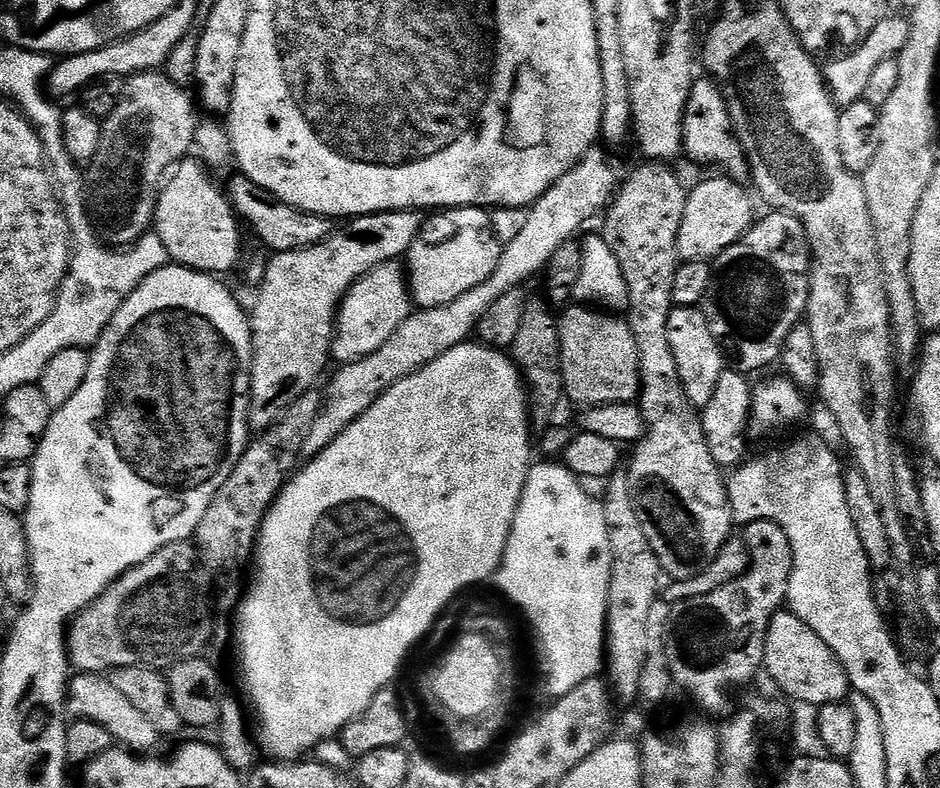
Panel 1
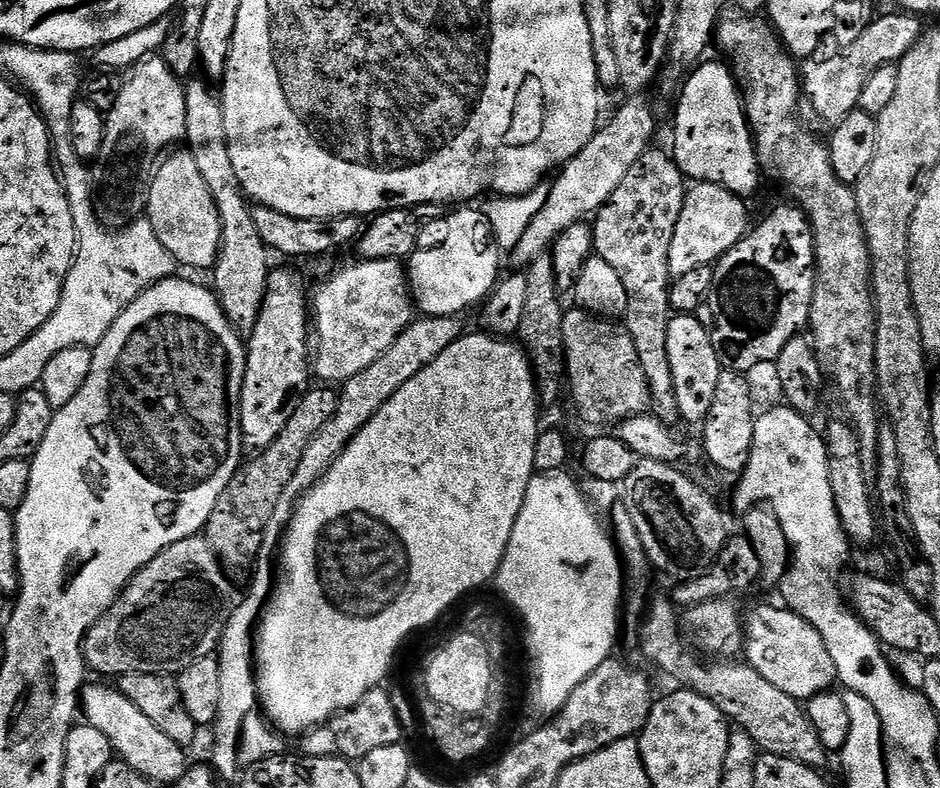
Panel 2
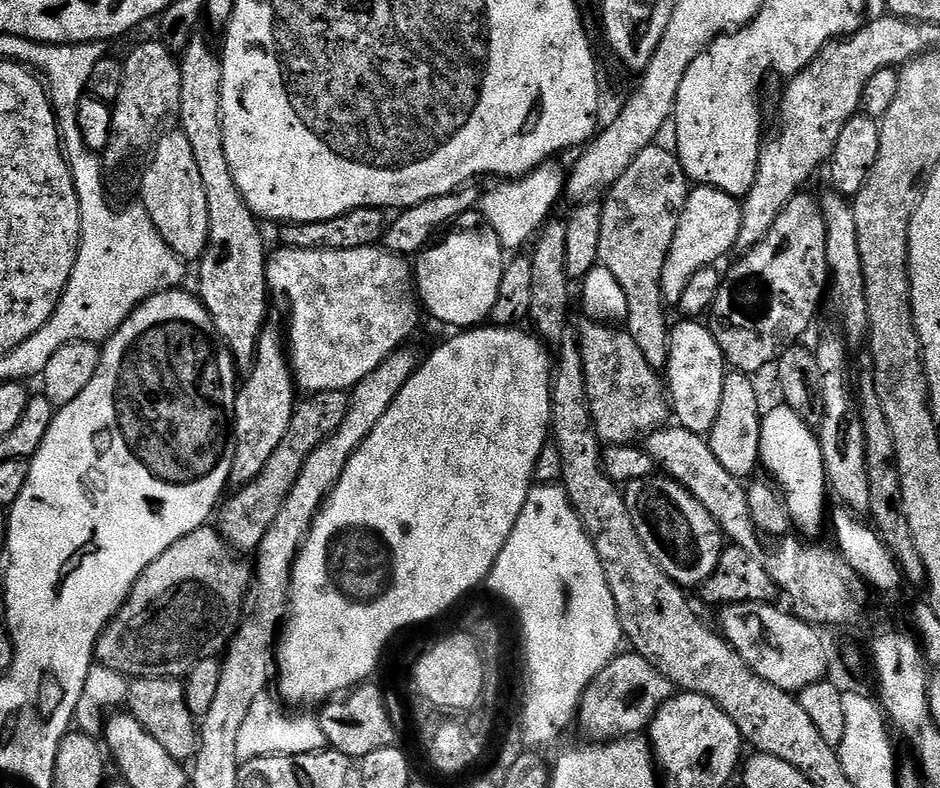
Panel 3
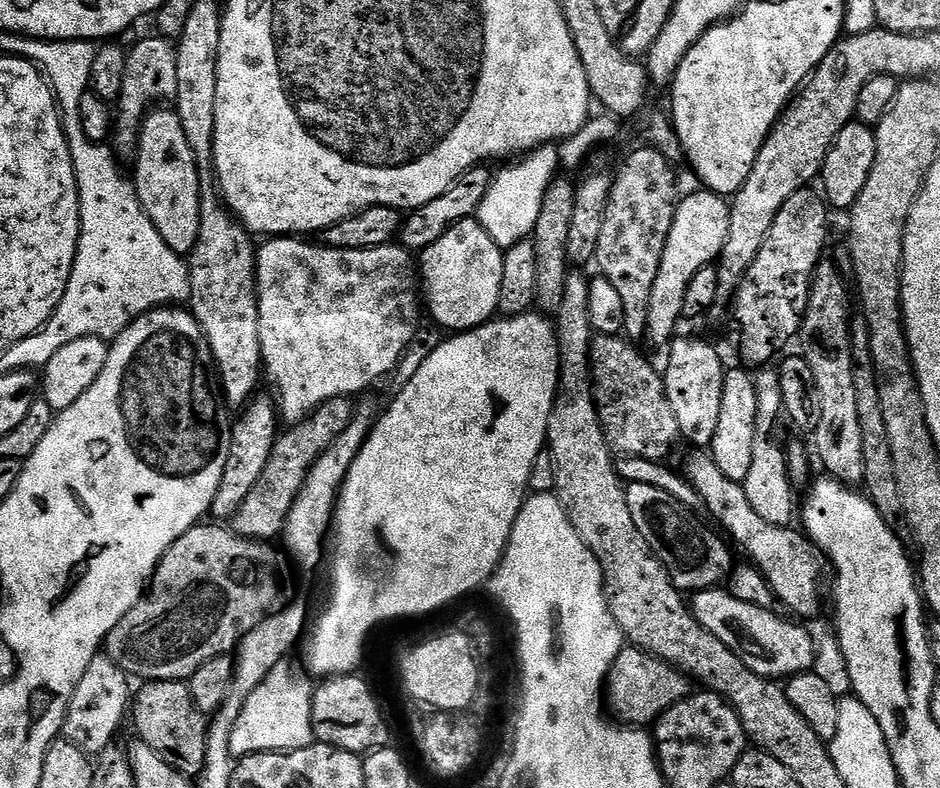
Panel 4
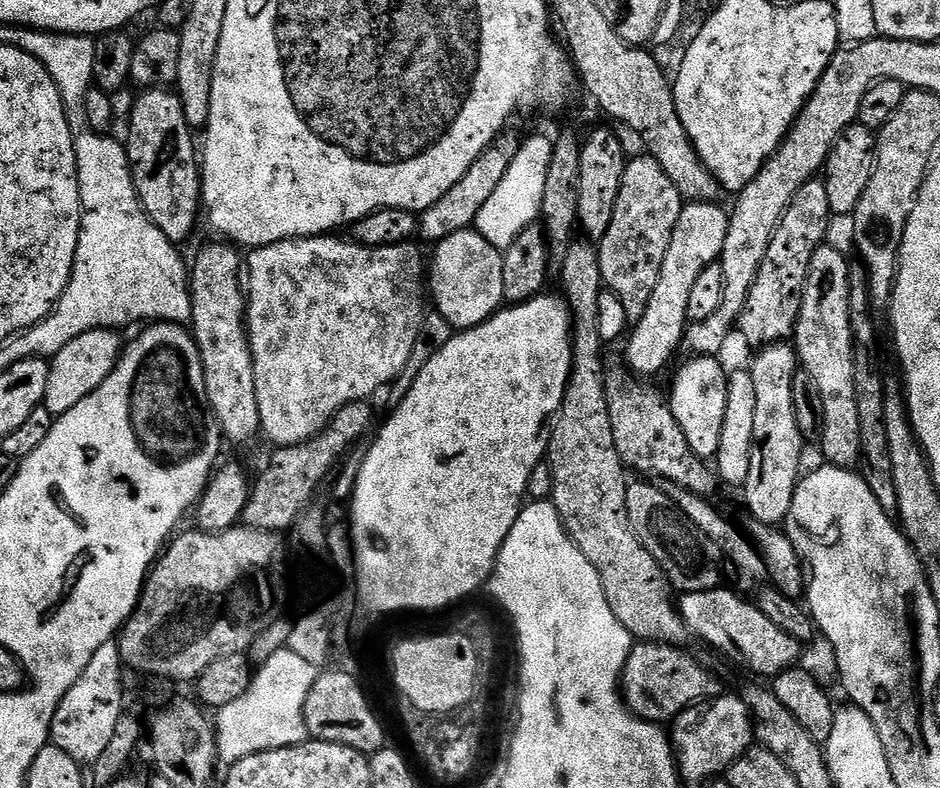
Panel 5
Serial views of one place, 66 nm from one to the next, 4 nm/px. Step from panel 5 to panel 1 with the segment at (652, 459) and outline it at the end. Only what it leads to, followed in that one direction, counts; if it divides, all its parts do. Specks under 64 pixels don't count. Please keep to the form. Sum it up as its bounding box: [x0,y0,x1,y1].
[558,306,640,409]

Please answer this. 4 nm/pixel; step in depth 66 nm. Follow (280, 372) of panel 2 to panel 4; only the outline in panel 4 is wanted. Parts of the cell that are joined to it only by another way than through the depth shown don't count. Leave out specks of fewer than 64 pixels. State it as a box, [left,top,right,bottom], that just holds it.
[211,394,282,522]

